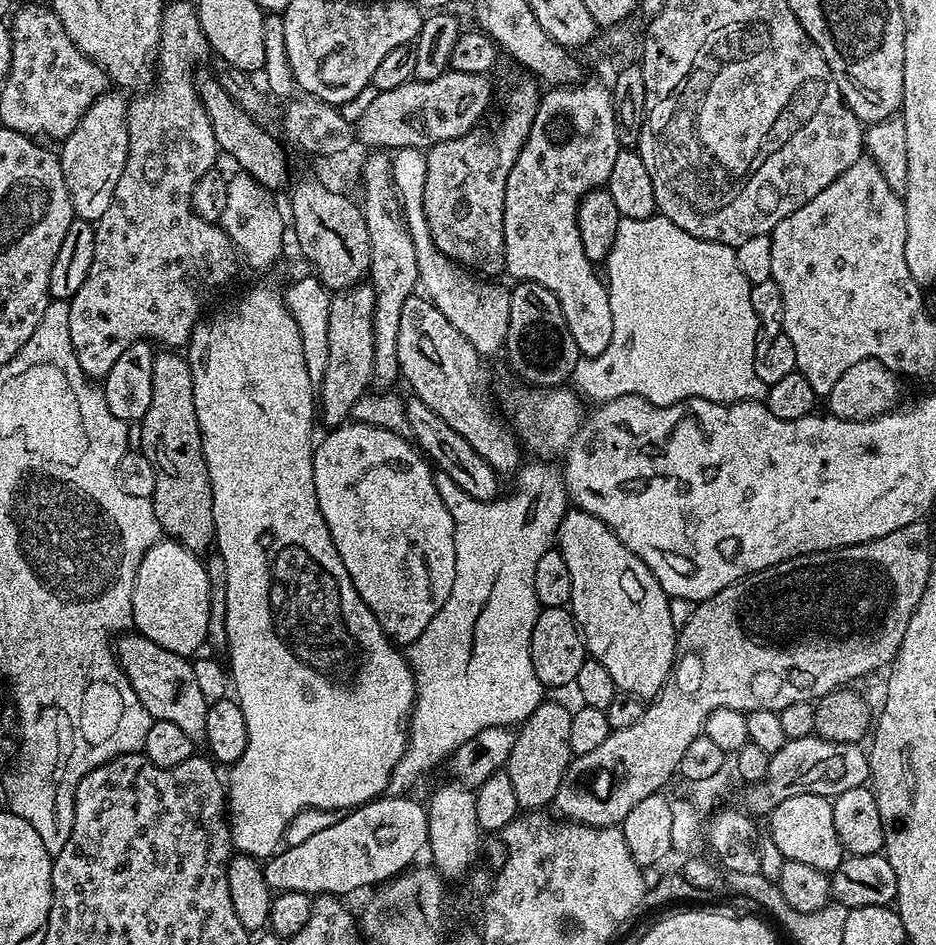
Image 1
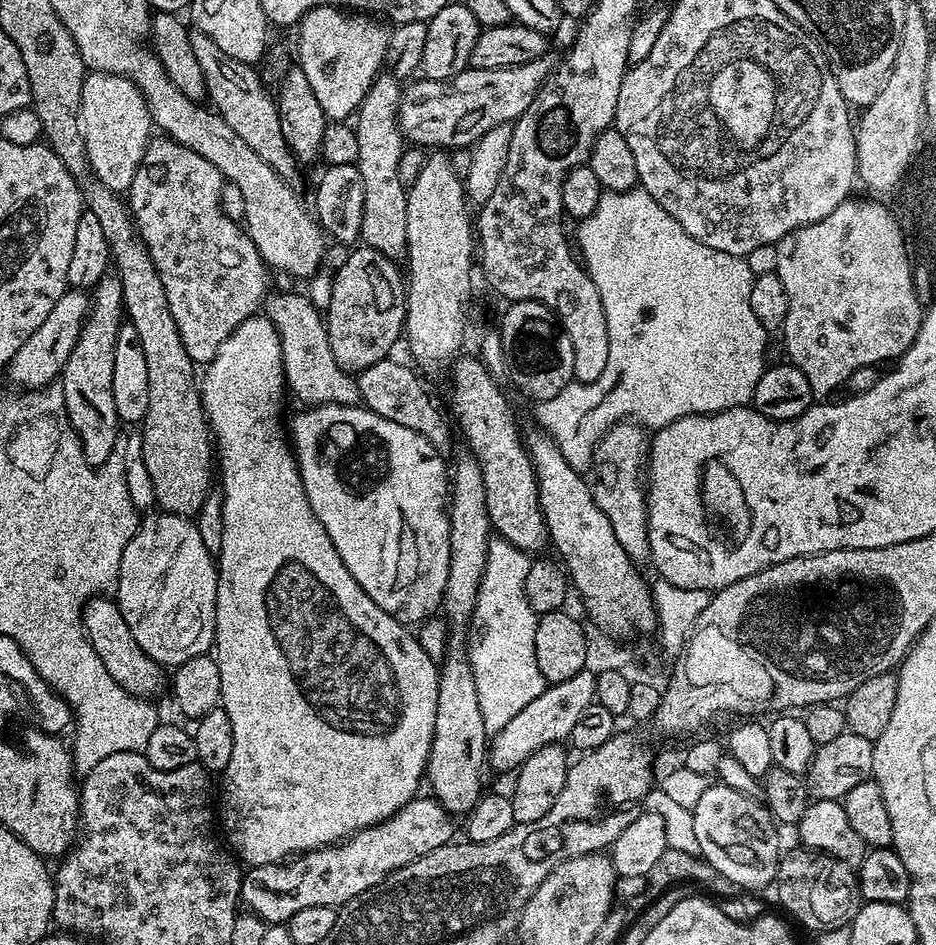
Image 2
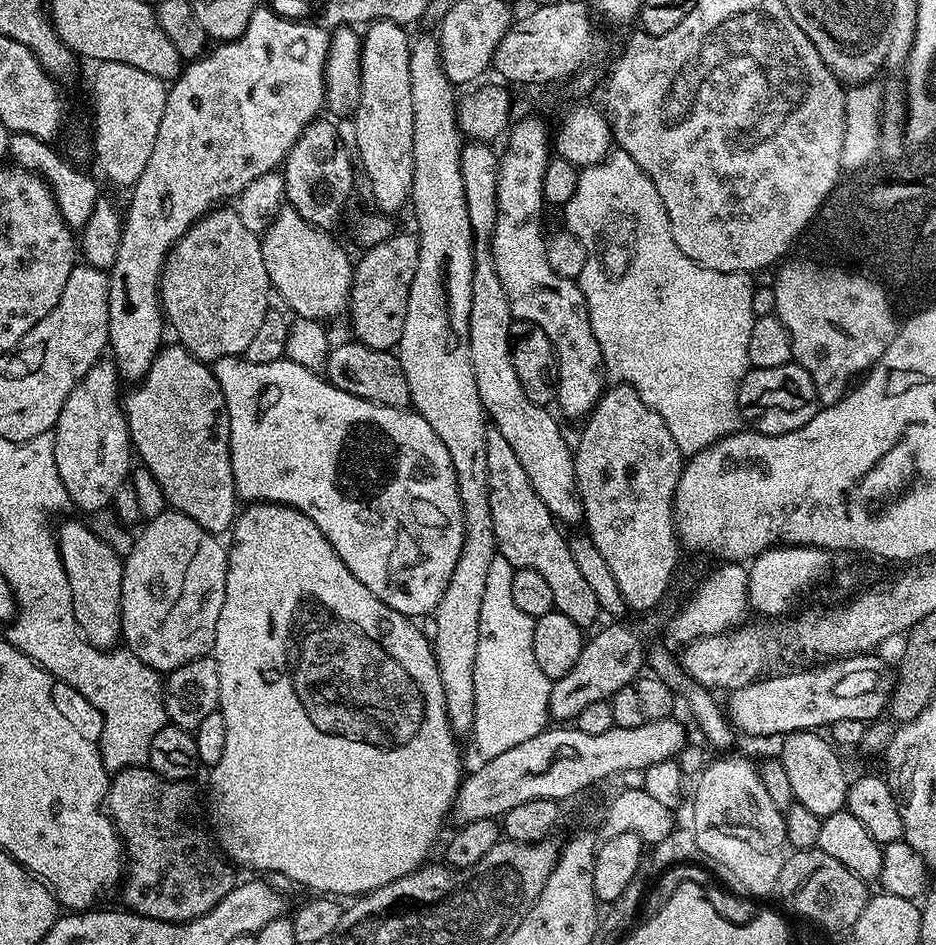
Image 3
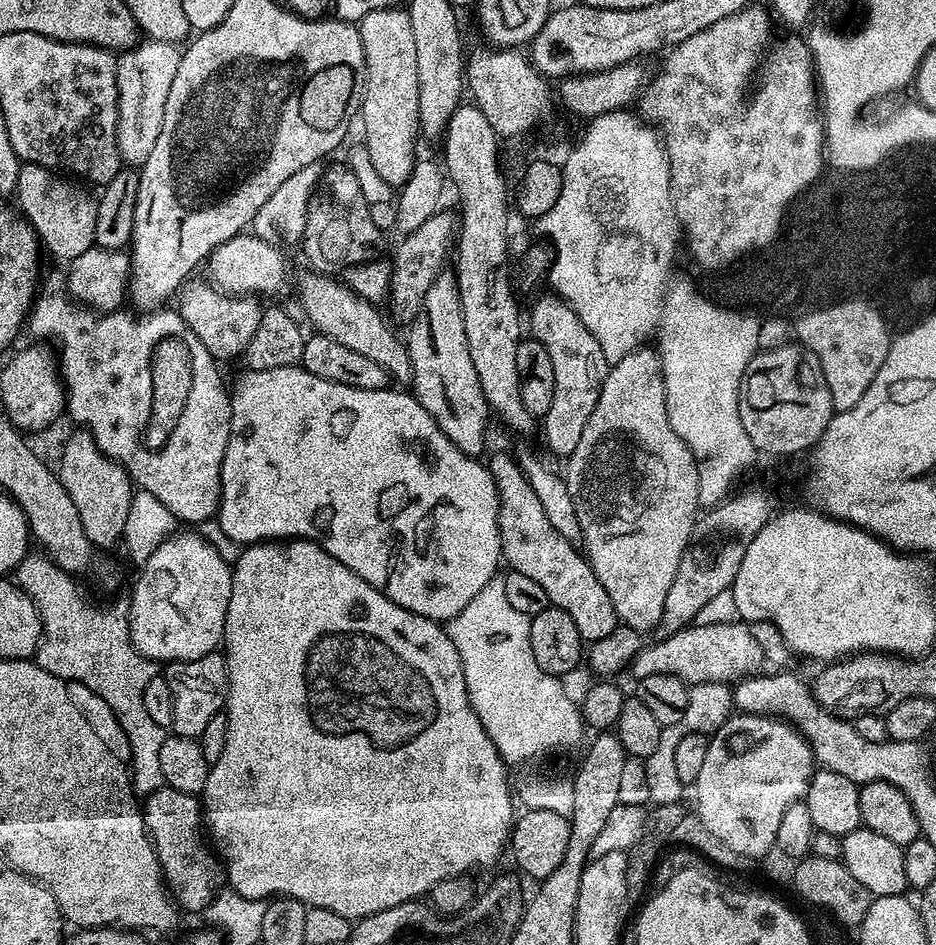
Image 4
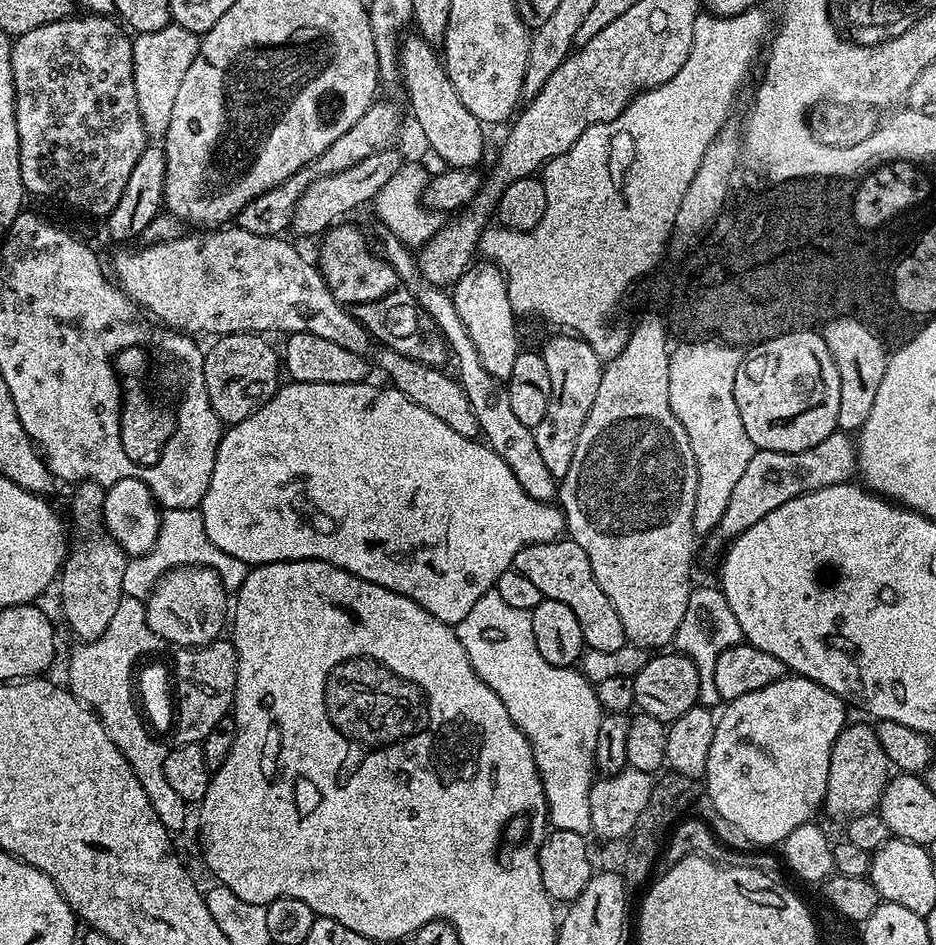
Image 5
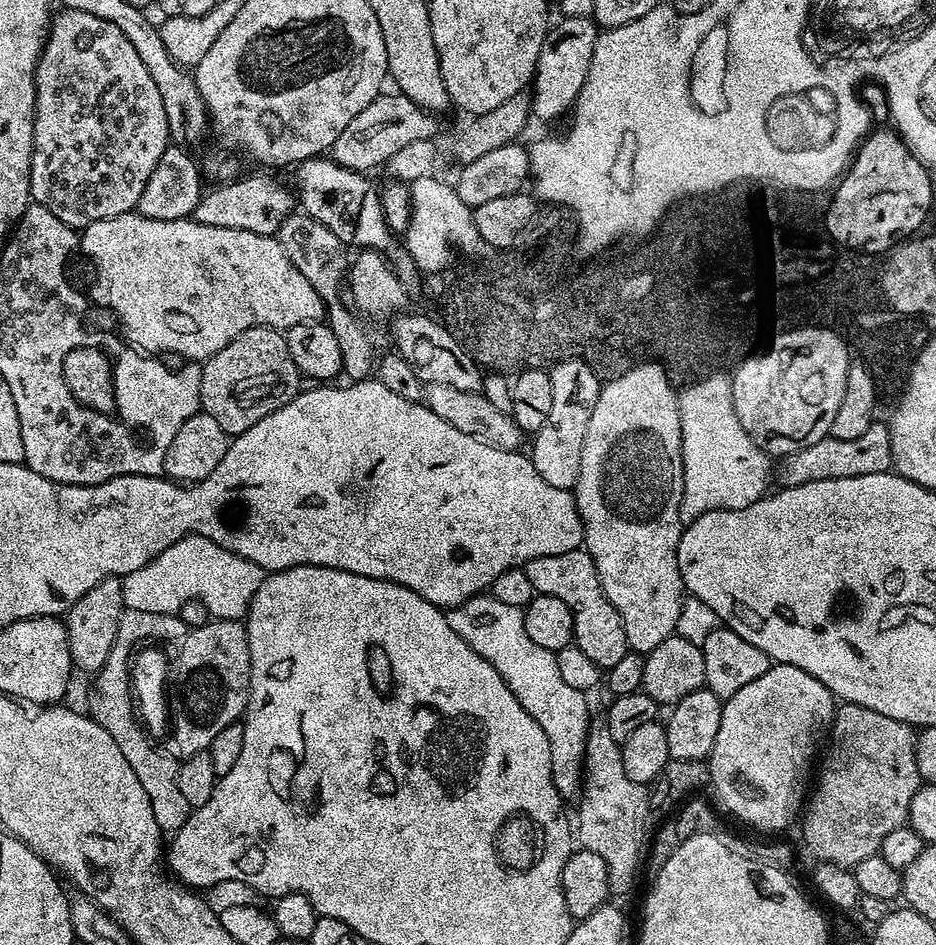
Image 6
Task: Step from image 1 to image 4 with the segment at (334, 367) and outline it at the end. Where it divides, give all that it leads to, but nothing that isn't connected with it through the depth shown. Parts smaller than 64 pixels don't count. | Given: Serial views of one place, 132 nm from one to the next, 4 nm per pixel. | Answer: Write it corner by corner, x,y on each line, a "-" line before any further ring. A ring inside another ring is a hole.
441,210
426,218
426,222
418,226
418,230
403,237
404,241
396,248
396,256
394,252
394,267
391,274
390,301
392,300
393,321
401,320
404,326
408,326
416,319
426,298
426,292
430,290
438,274
445,271
447,264
444,263
447,260
449,263
457,228
453,213
451,216
447,210

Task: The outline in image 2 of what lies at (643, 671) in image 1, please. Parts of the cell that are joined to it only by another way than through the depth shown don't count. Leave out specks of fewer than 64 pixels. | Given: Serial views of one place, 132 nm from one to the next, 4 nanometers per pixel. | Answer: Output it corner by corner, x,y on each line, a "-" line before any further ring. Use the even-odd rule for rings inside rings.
533,430
529,436
527,433
523,437
523,442
532,459
532,469
536,472
540,513
544,515
551,547
556,547
555,555
562,561
571,587
575,595
576,592
580,595
589,618
612,636
655,633
656,607
649,581
644,581
643,574
636,569
639,568
637,561
630,559
626,550
622,550
618,538
614,538
610,520
602,514
602,510
598,510
598,502
594,502
591,483
562,458
556,444
546,433

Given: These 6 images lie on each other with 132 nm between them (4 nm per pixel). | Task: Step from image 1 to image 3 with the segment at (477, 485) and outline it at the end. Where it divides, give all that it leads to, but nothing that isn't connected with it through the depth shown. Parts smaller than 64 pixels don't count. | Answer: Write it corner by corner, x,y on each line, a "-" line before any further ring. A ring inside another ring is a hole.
359,342
340,344
328,353
323,375
338,390
346,390
358,398
366,398
375,404
391,408
408,408
411,405
410,386
406,386
406,374
402,374
402,362
392,350
374,350

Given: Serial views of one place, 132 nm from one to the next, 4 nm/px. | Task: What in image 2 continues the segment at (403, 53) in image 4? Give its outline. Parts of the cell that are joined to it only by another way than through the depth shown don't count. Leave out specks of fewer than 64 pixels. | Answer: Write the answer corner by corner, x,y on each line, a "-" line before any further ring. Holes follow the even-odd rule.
381,74
376,77
370,90
364,95
364,100
354,117
354,131
358,138
358,158
356,167
362,174
362,190
366,190
366,198
362,202
362,226
360,227
360,240
367,247
386,254
394,261
405,259
408,247
406,246
406,202
408,194
405,181
398,174
398,160
402,158
406,147
406,137
400,130
400,123
396,111
400,105
402,84
391,74

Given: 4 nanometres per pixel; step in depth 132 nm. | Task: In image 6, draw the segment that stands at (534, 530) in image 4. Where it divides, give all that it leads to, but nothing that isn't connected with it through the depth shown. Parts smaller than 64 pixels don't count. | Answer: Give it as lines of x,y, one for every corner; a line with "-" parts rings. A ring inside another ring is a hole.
586,550
554,554
546,558
527,560
522,566
526,578
541,596
562,598
566,606
570,606
574,618
574,644
602,670
607,670
621,660
630,651
626,642
626,630
622,626
622,618
618,618
618,610
610,606
610,598
600,585
598,570

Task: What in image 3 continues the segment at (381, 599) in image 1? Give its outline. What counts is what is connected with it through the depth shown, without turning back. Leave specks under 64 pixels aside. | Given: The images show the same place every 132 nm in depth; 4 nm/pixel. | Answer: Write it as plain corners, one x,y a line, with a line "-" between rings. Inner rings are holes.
227,356
218,358
211,369
220,384
222,394
226,398
226,410
230,418
230,454
234,470
234,486
236,495
244,502
263,502
265,504
285,504
288,508
297,508
322,534
326,534
326,542
334,546
338,558
346,562
350,574
370,590
386,606
398,610
398,614
409,618
435,613
438,602
450,582
450,574
454,574
454,566
458,566
458,558
462,554
464,541
464,515
462,502
458,498
458,482
454,474
454,462
450,462
450,454
446,446
442,446
442,438
430,430
430,422
422,418
415,410
408,408
391,408
370,402
366,398
358,398
346,390
338,390
319,371
298,366
298,362
287,358
268,360
265,364
255,364
249,358

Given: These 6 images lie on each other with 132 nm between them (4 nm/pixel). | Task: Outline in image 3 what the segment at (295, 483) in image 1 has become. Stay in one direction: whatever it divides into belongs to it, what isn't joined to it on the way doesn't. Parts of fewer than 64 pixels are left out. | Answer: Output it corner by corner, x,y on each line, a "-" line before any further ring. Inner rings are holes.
252,502
245,508
248,509
245,512
243,509
237,515
236,522
230,529
232,544
230,543
230,547
227,549
228,569
226,570
225,597
222,598
222,610
218,616
216,633
214,634
210,653
218,666
218,686
220,687
220,707
218,710
222,714
222,718
226,718
226,747
222,750
220,761
210,770
209,776
212,777
208,780
206,820
210,825
211,835
214,837
219,851
229,861
235,862
237,865
239,865
238,863
245,864
246,867
253,868
256,871
253,873
256,874
263,874
268,871
286,874
296,886
313,888
311,891
316,894
327,894
337,898
345,898
344,896
348,896
347,898
359,898
365,892
378,890
398,878
408,876
411,872
417,871
431,857
428,855
431,854
432,847
435,846
436,839
439,838
440,831
444,828
444,820
446,824
449,819
452,804
456,800
456,792
460,788
462,781
460,748
456,745
458,736
457,733
452,731
452,723
448,721
448,715
446,714
446,694
442,694
442,678
438,674
436,655
432,652
432,641
425,633
423,636
412,625
415,623
409,617
398,614
398,610
386,606
386,602
382,602
382,598
370,594
370,590
366,590
366,586
362,586
362,582
358,582
358,578
354,578
354,574
350,574
346,562
342,562
342,558
338,558
334,546
330,546
330,542
326,542
326,534
322,534
322,530
318,530
318,526
314,526
314,522
310,522
310,518
306,518
306,514
302,514
297,508
288,508
285,504

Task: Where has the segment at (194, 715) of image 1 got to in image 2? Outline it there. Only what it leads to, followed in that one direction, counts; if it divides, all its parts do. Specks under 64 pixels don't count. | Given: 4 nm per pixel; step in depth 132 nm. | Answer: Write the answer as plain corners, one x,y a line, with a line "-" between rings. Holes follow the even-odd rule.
101,594
84,603
84,635
88,637
94,654
98,654
102,666
106,666
106,674
110,674
110,678
114,678
114,682
118,682
118,686
122,686
129,694
156,698
152,696
158,695
163,688
165,691
165,669
138,646
133,634
130,634
130,628
123,621
122,611
115,599

